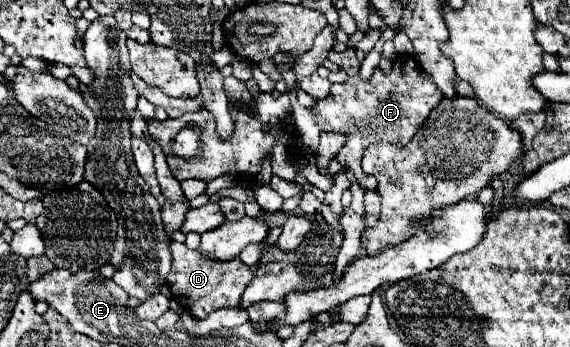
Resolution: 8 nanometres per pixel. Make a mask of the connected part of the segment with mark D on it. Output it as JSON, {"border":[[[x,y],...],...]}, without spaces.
{"border":[[[170,242],[170,252],[172,252],[172,270],[166,282],[176,302],[196,320],[204,320],[214,310],[238,306],[242,292],[246,290],[248,282],[254,276],[252,268],[246,266],[240,258],[226,260],[226,262],[210,260],[202,256],[198,250],[190,250],[184,242]]]}

